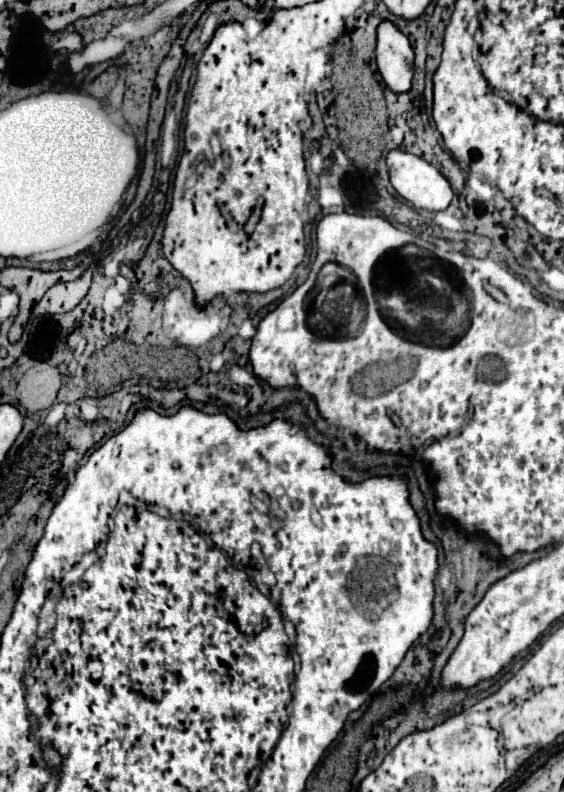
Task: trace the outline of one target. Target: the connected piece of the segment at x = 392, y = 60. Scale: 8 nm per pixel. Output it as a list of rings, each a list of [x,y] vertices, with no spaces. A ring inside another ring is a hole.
[[[382,20],[376,34],[376,64],[386,86],[394,92],[408,92],[414,70],[414,48],[408,36],[392,20]]]

